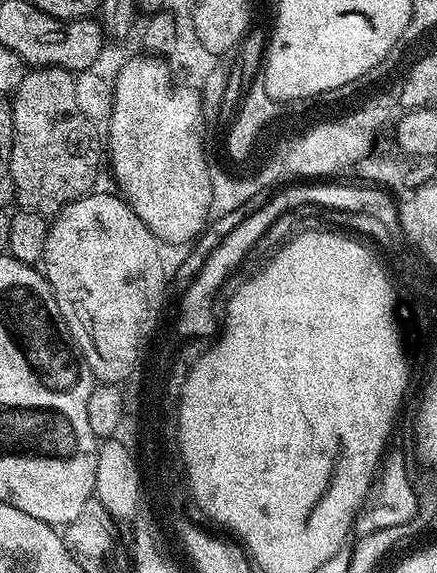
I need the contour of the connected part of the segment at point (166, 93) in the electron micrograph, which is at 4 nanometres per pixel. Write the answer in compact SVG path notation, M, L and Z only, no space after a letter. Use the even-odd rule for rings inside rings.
M142 52L138 66L130 70L121 61L112 87L112 116L106 123L106 158L112 161L112 174L121 186L123 197L129 206L150 228L150 232L161 243L183 247L191 243L210 221L212 210L210 158L204 155L204 113L206 107L196 105L196 98L185 88L164 86L160 80L162 66L160 58Z

